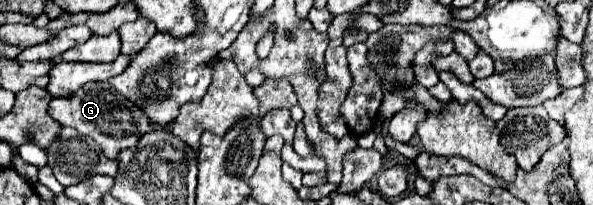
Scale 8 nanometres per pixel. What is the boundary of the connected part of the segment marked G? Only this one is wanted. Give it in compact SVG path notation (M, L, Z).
M108 81L104 83L86 83L80 91L74 91L70 97L54 97L48 103L48 115L64 127L76 129L80 135L92 137L102 153L110 159L116 159L122 149L128 149L140 141L140 137L152 131L144 111L134 107L126 97L122 97Z

